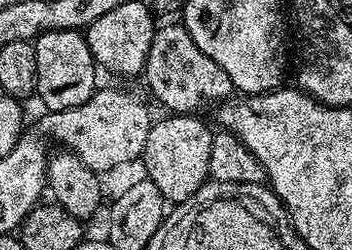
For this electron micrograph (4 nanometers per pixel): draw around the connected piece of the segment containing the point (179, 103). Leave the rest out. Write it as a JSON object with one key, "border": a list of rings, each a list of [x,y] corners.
{"border":[[[183,23],[176,25],[161,24],[150,43],[150,55],[146,55],[142,81],[148,84],[150,92],[156,96],[160,105],[165,105],[172,115],[196,115],[209,105],[228,100],[234,90],[230,75],[210,55],[198,48],[198,43],[190,39],[190,31],[186,31]]]}

